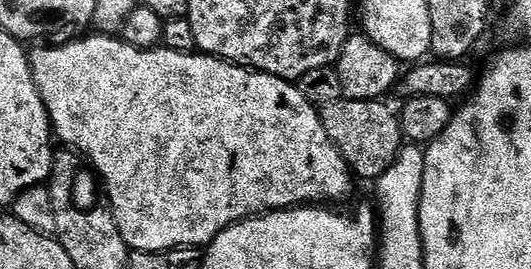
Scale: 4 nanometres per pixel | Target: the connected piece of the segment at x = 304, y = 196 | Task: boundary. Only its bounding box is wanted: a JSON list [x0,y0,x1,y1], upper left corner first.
[30,34,353,252]

